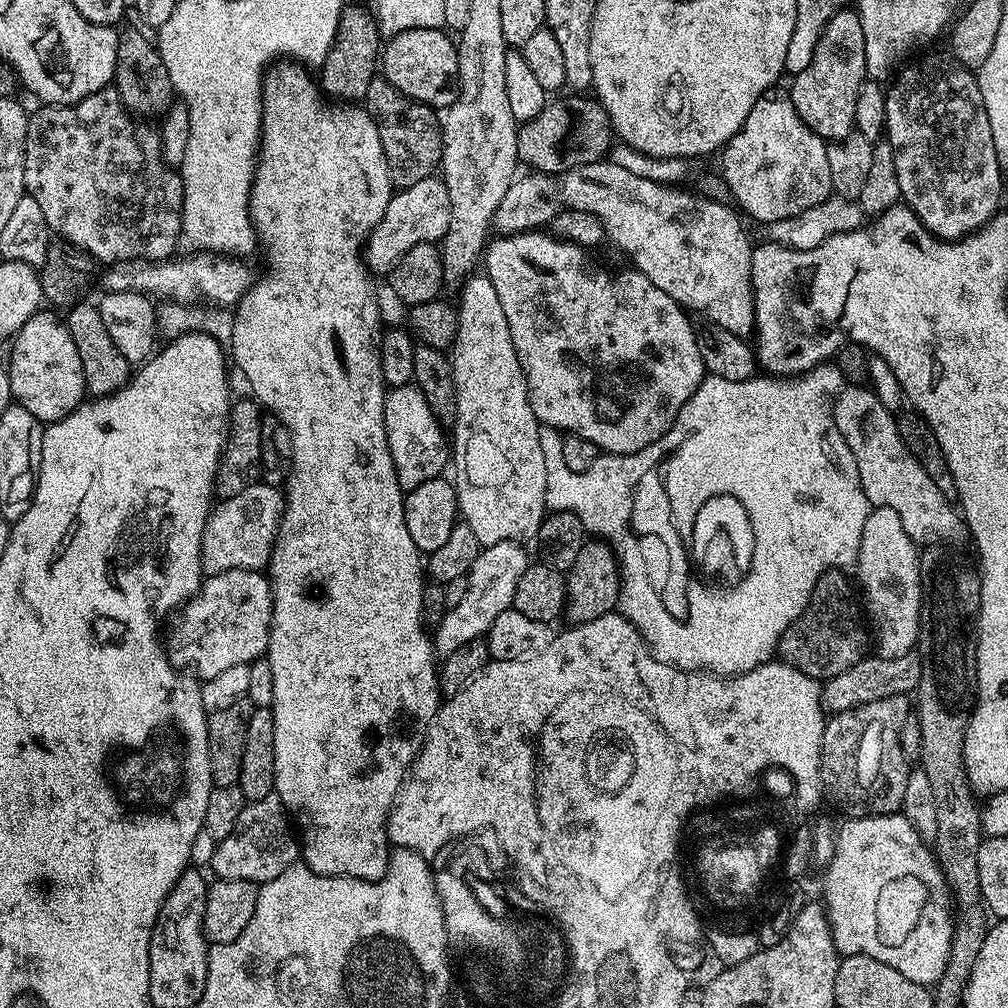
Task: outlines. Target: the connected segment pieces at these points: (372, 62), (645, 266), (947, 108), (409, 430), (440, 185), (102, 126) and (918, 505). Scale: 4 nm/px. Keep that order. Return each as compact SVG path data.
M345 7L340 14L340 28L336 31L336 40L319 69L321 72L320 76L318 75L318 87L321 93L336 102L363 101L366 89L377 75L381 51L382 37L371 11L367 7Z
M608 158L572 168L559 177L558 183L563 207L594 214L594 218L602 222L607 239L613 240L632 259L631 267L650 278L658 290L666 290L681 308L692 314L704 312L705 318L713 320L711 323L715 327L730 330L736 336L753 335L756 315L756 297L752 290L754 244L748 241L739 218L727 208L727 203L710 200L695 191L683 192L680 186L638 178Z
M951 54L923 56L919 57L921 60L917 64L909 63L901 67L891 81L892 88L890 84L887 89L886 143L894 154L896 181L903 203L940 240L963 240L1001 211L1000 191L1004 188L1000 181L1002 161L994 146L990 118L986 114L982 90L973 69L959 64Z
M415 383L407 384L406 386L402 386L401 388L393 388L391 391L385 395L384 398L384 425L386 426L386 434L388 435L388 445L390 446L390 458L394 458L394 470L398 474L398 482L400 483L400 487L404 489L405 493L410 490L414 490L418 486L422 486L422 482L430 482L438 475L441 475L445 470L444 467L449 467L450 464L450 440L444 437L444 428L445 425L441 423L441 421L437 420L436 415L432 413L430 410L430 406L426 402L426 398L422 394L422 390L416 387Z
M431 175L422 182L414 182L414 186L399 189L386 206L386 214L382 214L382 218L368 235L368 243L362 249L369 273L391 273L396 263L406 254L406 250L419 244L436 244L443 241L449 226L450 194L443 179Z
M109 86L79 100L77 104L54 104L40 106L28 117L26 142L24 143L24 190L26 195L38 202L42 214L46 217L49 233L55 234L61 240L68 240L84 252L89 252L93 260L104 266L127 264L129 262L155 262L169 259L172 252L180 244L180 227L182 226L182 178L173 165L167 164L160 149L160 133L151 123L143 119L134 119L128 107L122 102L118 90Z
M845 386L837 396L836 403L832 405L832 413L838 426L838 434L846 438L846 446L850 446L858 462L858 478L872 508L885 507L894 510L894 514L898 514L899 520L902 521L902 530L906 530L908 537L916 541L917 545L943 542L948 546L956 546L963 536L965 539L966 525L963 515L954 507L951 499L948 501L944 497L945 489L936 484L930 478L930 474L926 474L920 460L914 458L914 454L910 454L906 442L902 442L902 434L898 434L897 417L878 400L871 387Z

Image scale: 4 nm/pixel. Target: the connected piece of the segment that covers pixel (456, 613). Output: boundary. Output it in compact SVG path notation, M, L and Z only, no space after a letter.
M511 540L498 542L489 548L481 547L474 566L467 574L466 594L462 602L449 608L442 622L434 629L434 647L437 657L443 658L454 654L458 646L487 637L490 626L498 614L507 612L514 602L514 590L518 590L518 578L528 569L530 557L524 553L523 543Z

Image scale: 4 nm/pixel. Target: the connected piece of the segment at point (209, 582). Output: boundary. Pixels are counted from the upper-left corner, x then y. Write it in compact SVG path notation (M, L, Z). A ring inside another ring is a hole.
M263 571L211 573L183 612L176 633L166 640L166 651L177 669L191 669L197 677L209 680L229 666L249 665L267 653L272 625L272 585Z

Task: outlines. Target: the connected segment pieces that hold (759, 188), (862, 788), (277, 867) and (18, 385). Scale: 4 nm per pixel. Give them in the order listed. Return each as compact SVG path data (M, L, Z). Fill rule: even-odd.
M765 94L758 102L754 102L754 110L746 114L744 125L728 139L722 149L722 175L728 184L731 199L736 199L754 219L764 220L763 222L801 216L806 210L823 204L834 192L828 161L828 144L818 134L814 134L810 126L802 122L798 110L792 105L791 95L772 95Z
M907 695L890 696L835 713L825 723L824 737L820 743L820 786L823 795L827 799L829 796L833 806L845 812L845 817L890 816L900 812L902 794L906 794L906 778L910 771L910 762L903 756L900 745L900 731L909 713L910 700Z
M273 794L245 803L242 814L238 814L238 826L234 826L226 838L216 841L210 872L221 880L245 880L259 886L278 878L282 870L297 863L297 860L298 840L293 825L284 810L284 803Z
M52 310L35 312L23 326L11 337L12 357L6 361L10 390L15 403L21 404L34 418L38 418L45 425L52 424L55 420L66 418L79 406L86 396L84 375L82 374L82 361L78 359L78 350L74 346L74 338L70 338L70 330L63 319L56 316Z

